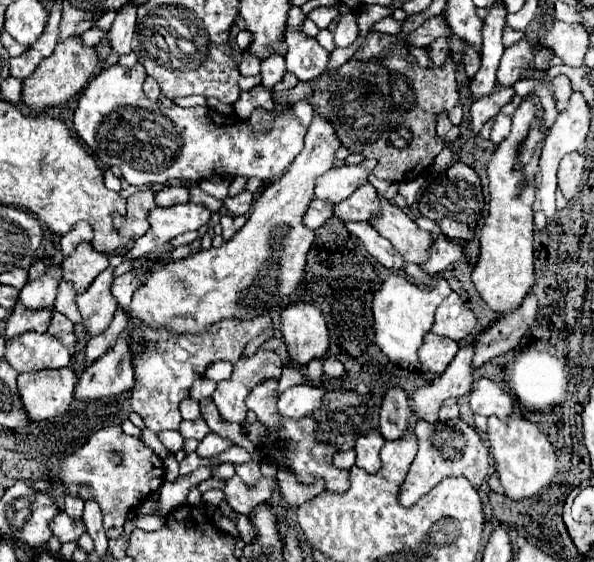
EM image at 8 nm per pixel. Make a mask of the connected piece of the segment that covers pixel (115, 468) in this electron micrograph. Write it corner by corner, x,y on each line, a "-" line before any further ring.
106,426
90,436
90,440
72,454
60,458
60,474
66,492
72,496
94,498
104,516
104,530
108,538
118,538
126,522
128,510
140,506
164,482
164,462
140,438
128,436
120,426

